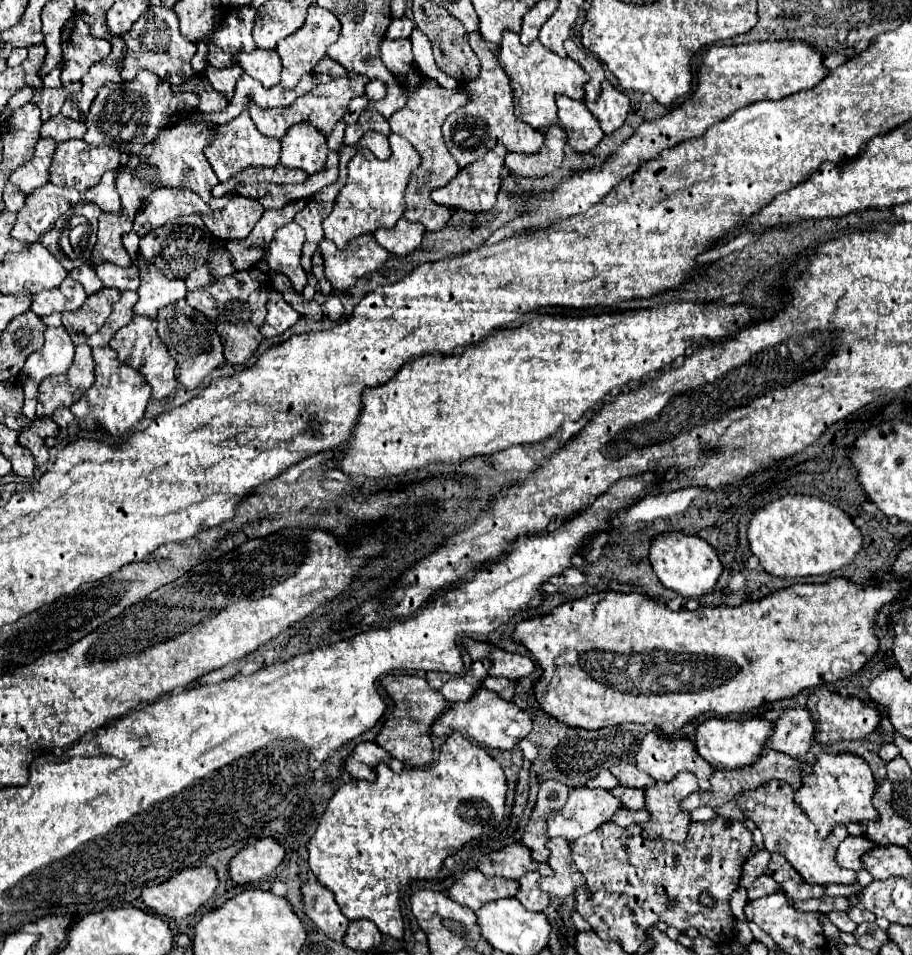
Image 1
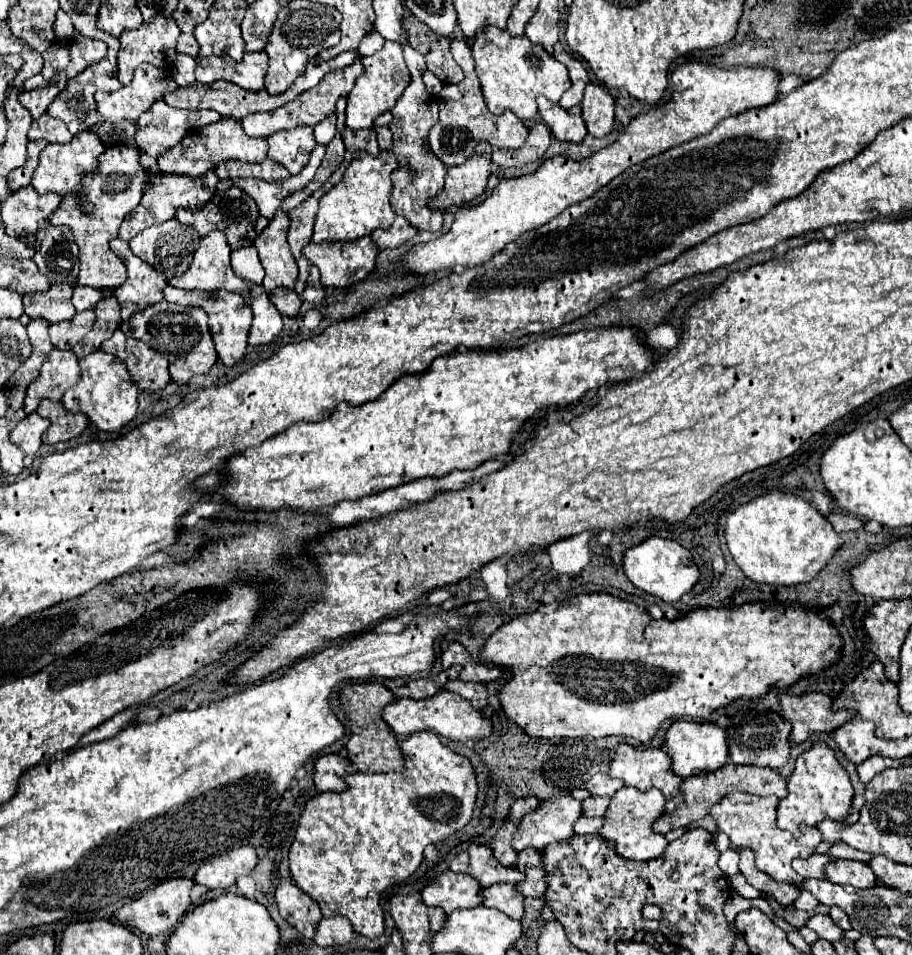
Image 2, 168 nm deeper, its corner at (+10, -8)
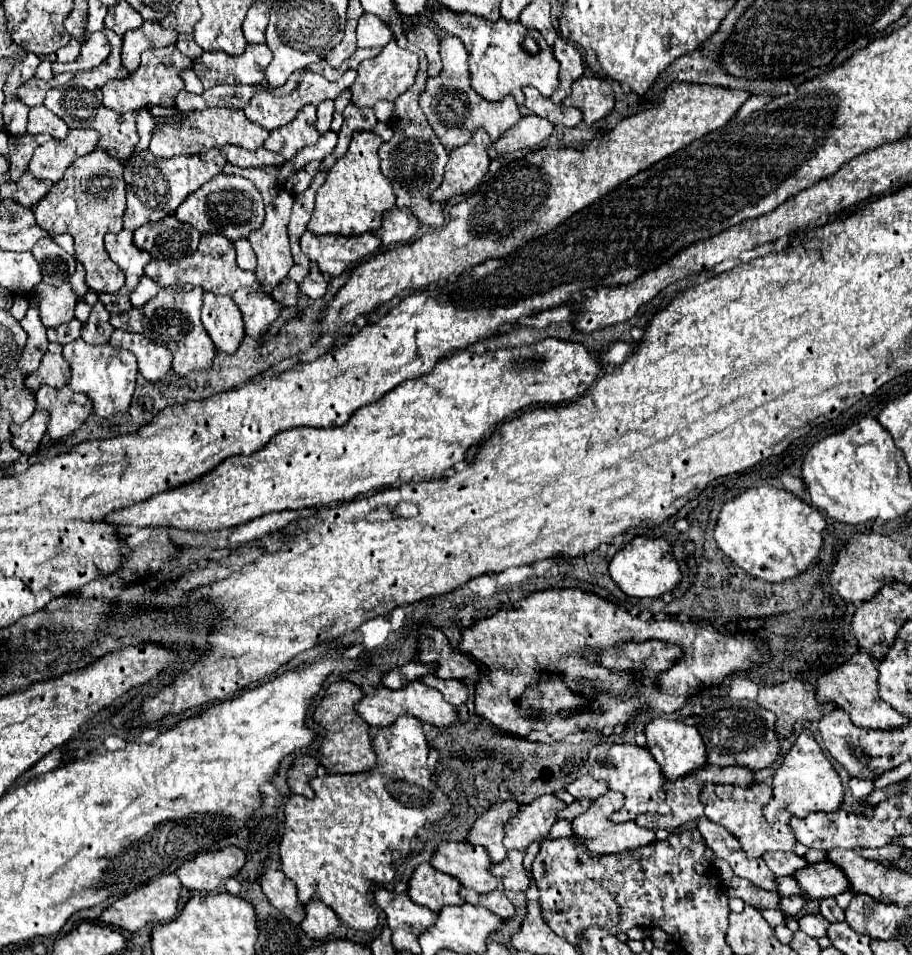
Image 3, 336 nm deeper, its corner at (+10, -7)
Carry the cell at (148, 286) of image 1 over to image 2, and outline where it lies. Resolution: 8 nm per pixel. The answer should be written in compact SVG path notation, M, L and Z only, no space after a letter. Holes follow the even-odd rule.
M110 240L110 250L120 256L128 268L126 282L114 290L114 298L122 308L122 320L164 298L162 288L166 286L166 278L162 272L154 270L150 264L134 256L126 240Z

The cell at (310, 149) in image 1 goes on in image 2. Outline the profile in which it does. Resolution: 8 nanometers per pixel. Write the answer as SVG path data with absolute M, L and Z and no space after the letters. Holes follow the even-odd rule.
M300 126L294 130L280 130L268 138L270 150L268 158L282 164L290 174L298 174L316 146L310 126Z

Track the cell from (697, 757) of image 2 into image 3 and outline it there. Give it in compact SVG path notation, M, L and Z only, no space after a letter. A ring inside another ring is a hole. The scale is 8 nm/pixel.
M654 719L644 729L646 735L646 749L654 755L658 765L662 767L668 781L676 781L680 777L686 777L702 767L706 767L706 745L702 741L702 735L696 727L690 727L680 721L668 721L668 719Z

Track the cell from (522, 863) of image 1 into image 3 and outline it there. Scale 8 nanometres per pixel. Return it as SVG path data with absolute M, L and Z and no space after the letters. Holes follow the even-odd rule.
M440 843L436 855L430 861L438 871L454 875L468 889L488 893L500 889L502 879L490 873L492 861L482 845L472 843Z

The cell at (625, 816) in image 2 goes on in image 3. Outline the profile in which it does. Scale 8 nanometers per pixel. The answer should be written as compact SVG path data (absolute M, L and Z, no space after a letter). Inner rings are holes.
M608 791L606 795L598 797L586 813L582 813L580 817L574 819L574 835L584 845L588 845L590 851L600 853L600 855L622 853L622 851L630 851L630 849L638 849L638 847L654 843L656 841L654 831L640 831L640 827L634 821L628 821L628 823L614 823L612 821L612 813L622 809L622 805L624 805L624 795L618 791Z

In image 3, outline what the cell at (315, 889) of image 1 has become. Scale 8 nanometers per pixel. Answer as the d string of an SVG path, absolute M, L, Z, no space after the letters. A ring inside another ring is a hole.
M266 869L262 873L262 891L270 899L270 903L290 921L294 921L296 925L304 921L306 909L296 897L294 883L280 869Z

